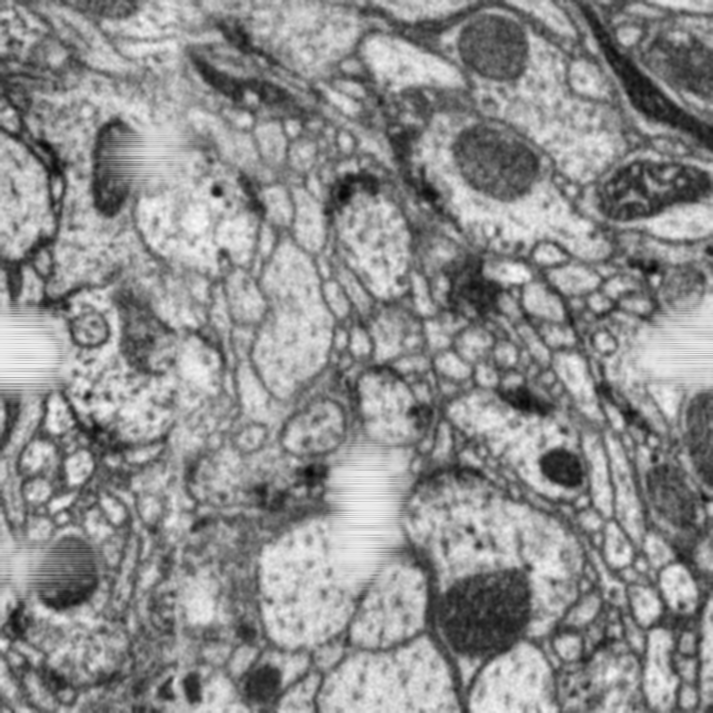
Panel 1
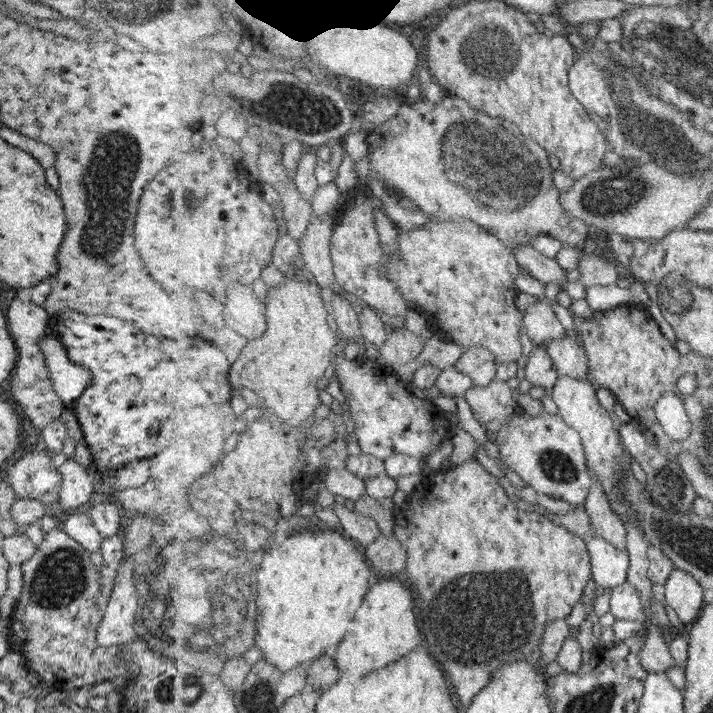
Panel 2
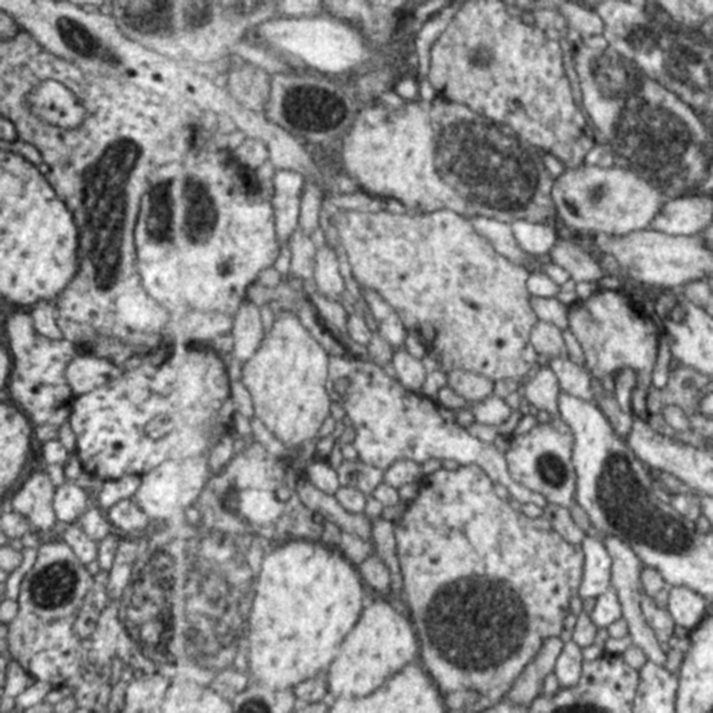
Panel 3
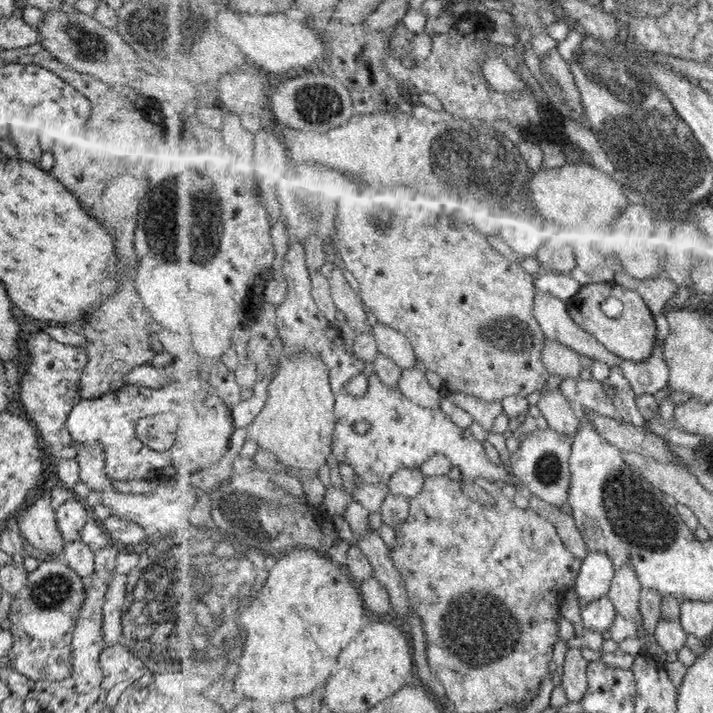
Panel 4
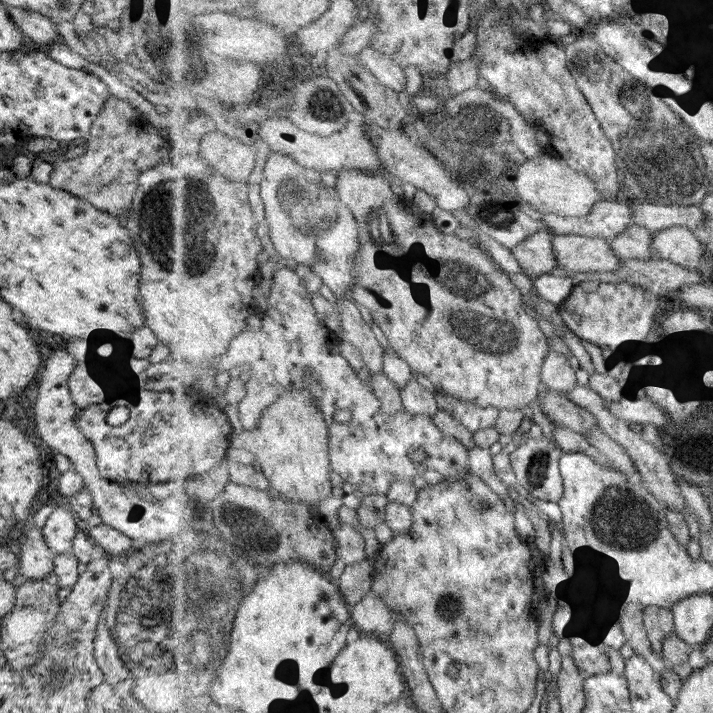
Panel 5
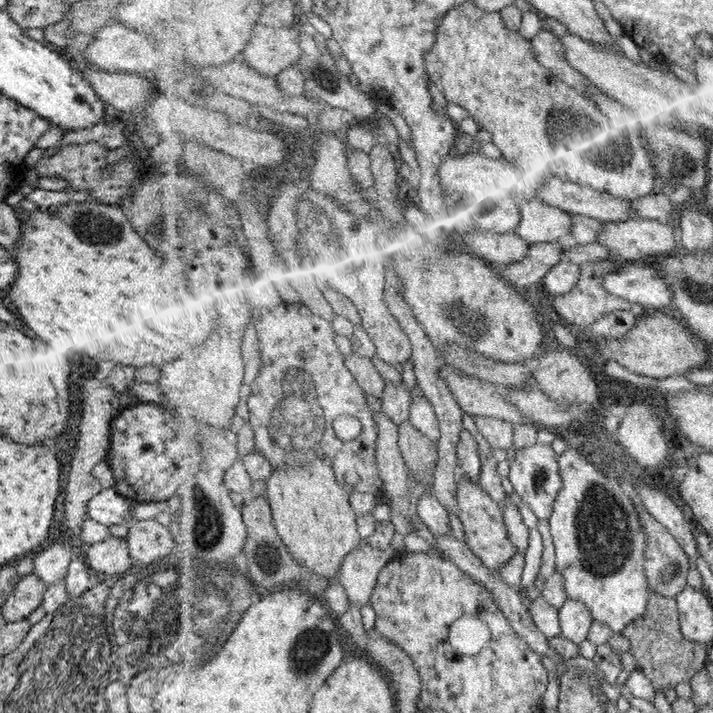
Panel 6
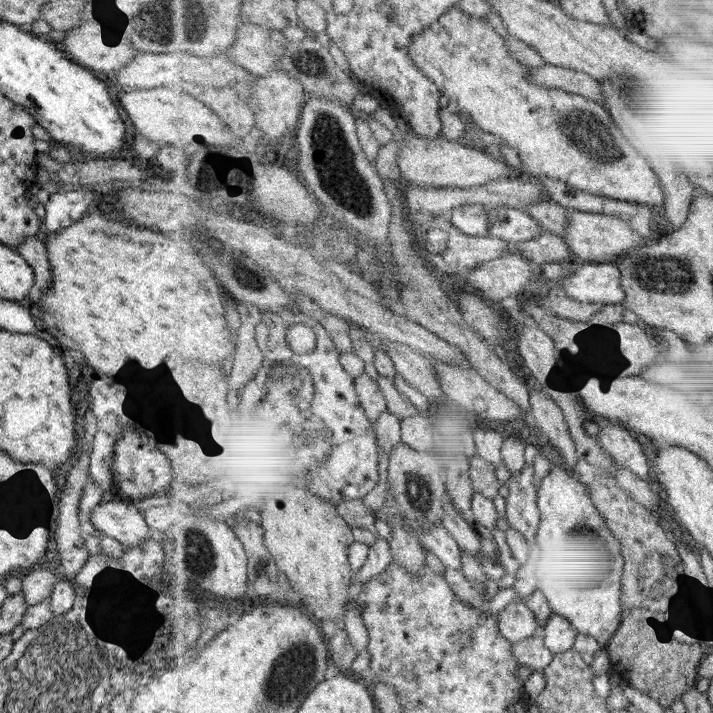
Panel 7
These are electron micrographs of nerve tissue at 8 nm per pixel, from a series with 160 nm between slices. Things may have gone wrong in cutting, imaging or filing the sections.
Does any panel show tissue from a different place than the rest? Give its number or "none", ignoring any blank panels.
none

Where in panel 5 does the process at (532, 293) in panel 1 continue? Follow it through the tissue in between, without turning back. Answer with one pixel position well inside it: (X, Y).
(559, 376)

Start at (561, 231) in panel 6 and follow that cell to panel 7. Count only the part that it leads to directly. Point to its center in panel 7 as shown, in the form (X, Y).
(508, 223)

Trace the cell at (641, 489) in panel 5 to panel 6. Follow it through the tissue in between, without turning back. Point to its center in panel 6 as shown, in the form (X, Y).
(602, 546)

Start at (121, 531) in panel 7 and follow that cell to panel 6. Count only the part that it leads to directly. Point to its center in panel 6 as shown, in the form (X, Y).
(108, 508)

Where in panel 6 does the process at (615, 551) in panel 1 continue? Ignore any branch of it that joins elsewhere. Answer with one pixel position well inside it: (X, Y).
(577, 619)

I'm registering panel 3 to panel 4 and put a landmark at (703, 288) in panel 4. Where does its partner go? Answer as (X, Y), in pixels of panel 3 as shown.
(698, 287)

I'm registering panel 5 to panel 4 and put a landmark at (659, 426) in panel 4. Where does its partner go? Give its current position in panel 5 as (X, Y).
(654, 425)

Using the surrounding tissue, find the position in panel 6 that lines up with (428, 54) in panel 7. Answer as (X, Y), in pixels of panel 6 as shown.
(420, 57)

